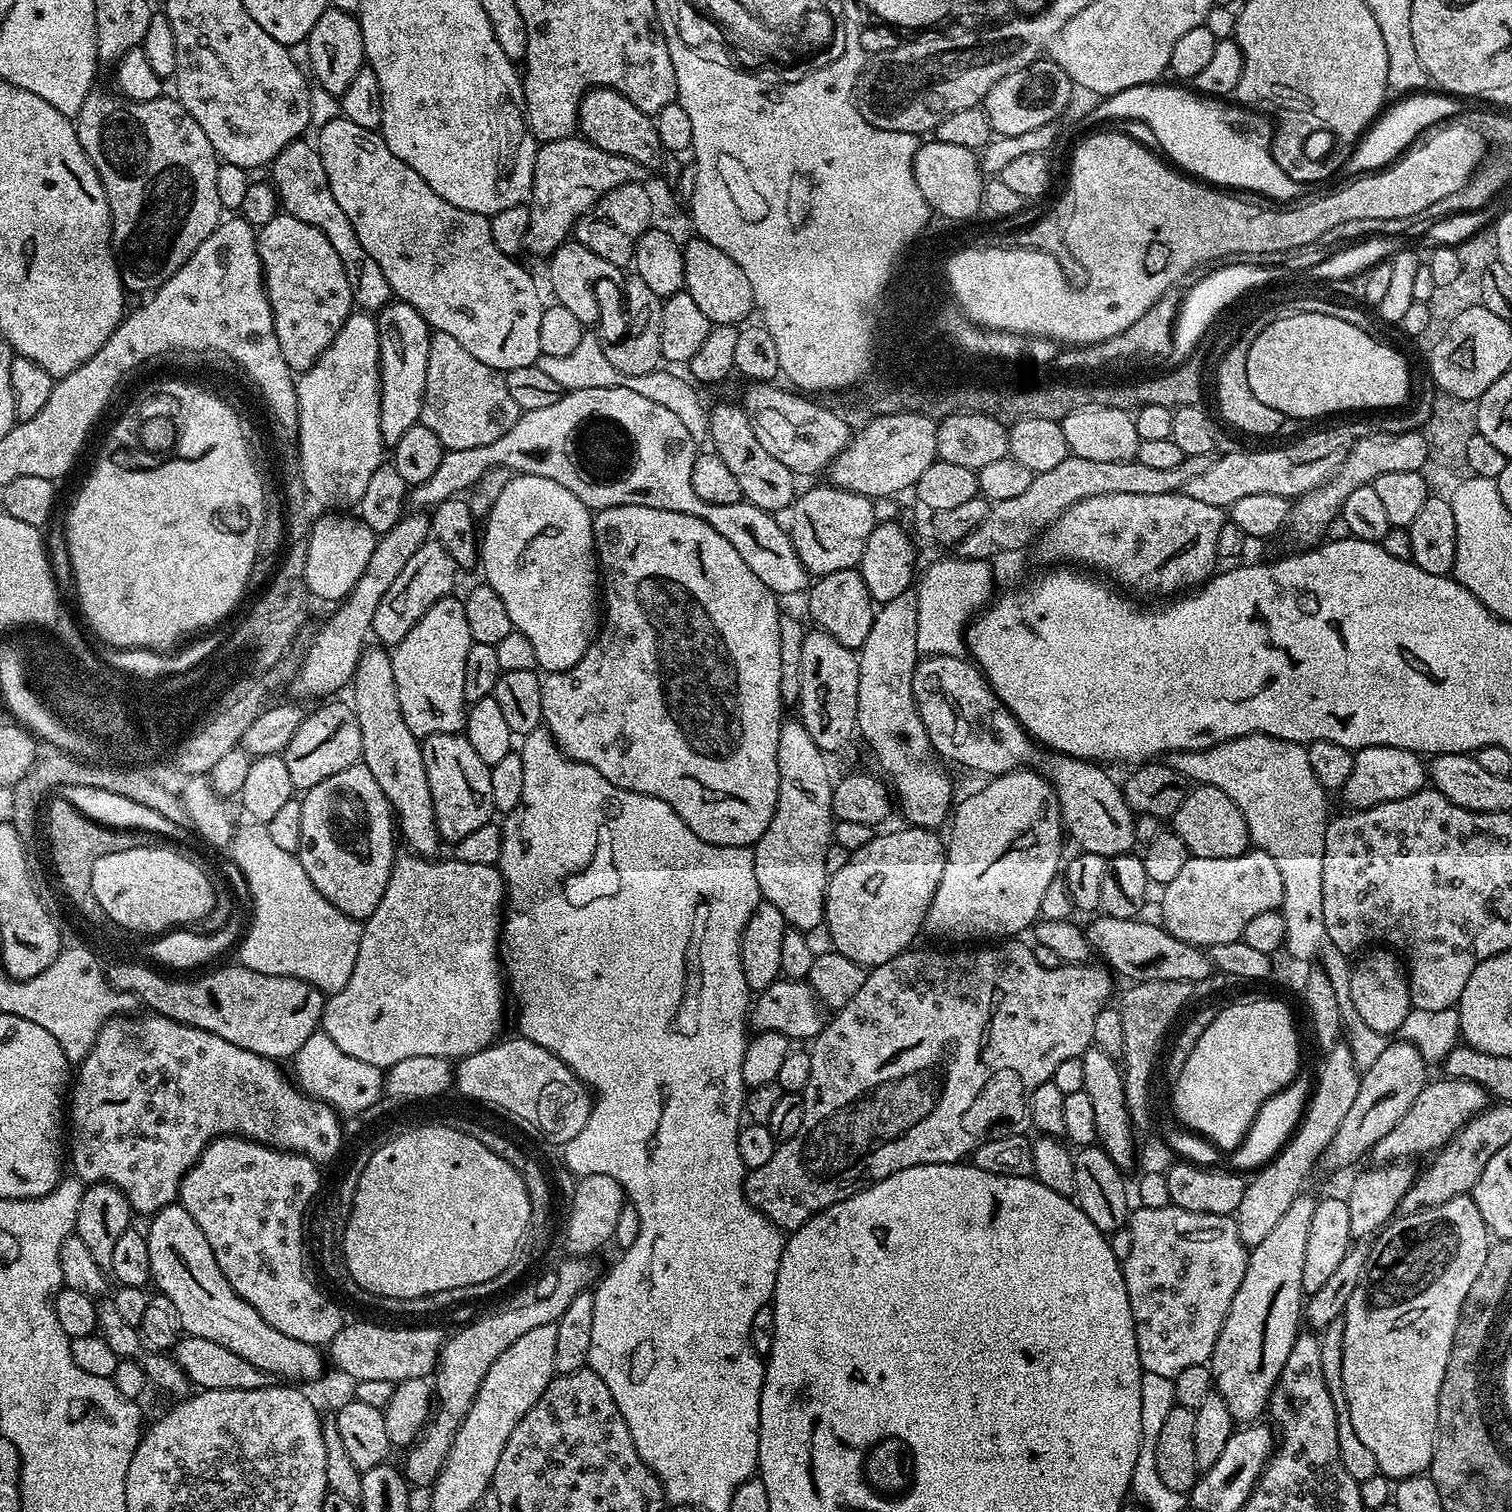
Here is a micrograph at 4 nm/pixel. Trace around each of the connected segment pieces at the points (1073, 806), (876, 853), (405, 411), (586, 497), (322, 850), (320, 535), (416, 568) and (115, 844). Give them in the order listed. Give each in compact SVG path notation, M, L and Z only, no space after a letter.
M925 655L913 671L913 698L921 716L926 734L932 743L932 751L945 761L953 760L972 772L981 772L984 778L1001 776L1018 768L1029 768L1050 781L1060 803L1060 819L1065 833L1077 845L1079 851L1098 854L1105 858L1133 851L1136 844L1136 820L1132 807L1126 802L1123 787L1112 781L1107 767L1090 760L1079 760L1064 752L1053 752L1028 735L1027 730L1016 721L1014 714L994 694L984 673L971 659L960 656Z
M903 827L897 832L873 835L872 840L862 846L862 850L849 855L842 870L831 873L828 878L824 924L832 939L831 947L869 970L877 968L882 962L890 962L890 958L913 947L912 939L919 934L920 928L922 932L925 927L930 904L938 890L938 882L942 882L945 841L941 837L939 840L937 833L931 828Z
M399 302L385 304L380 309L376 325L380 343L380 429L385 445L394 446L410 426L420 423L433 331L414 306Z
M591 388L590 390L565 391L558 402L544 407L542 410L521 412L518 422L498 442L490 442L482 446L474 446L470 450L445 451L442 462L438 462L438 470L426 478L426 482L415 485L409 491L407 503L416 510L428 510L438 502L451 496L467 493L482 478L482 474L491 468L511 468L513 473L527 474L550 478L550 482L558 482L558 486L566 486L570 494L586 505L589 510L599 510L610 506L654 506L654 510L674 510L678 514L690 514L702 518L738 554L742 554L746 566L766 582L769 590L777 597L792 596L795 592L803 593L809 587L810 577L802 566L798 554L792 545L791 535L779 524L773 513L747 502L718 506L710 502L702 502L698 494L694 494L694 482L690 482L692 467L698 455L698 444L690 438L690 430L682 426L678 414L666 410L666 406L658 406L658 402L650 402L643 394L634 394L629 388Z
M357 762L307 789L300 805L302 838L298 855L306 878L330 906L338 906L352 920L368 920L378 910L382 894L386 894L386 882L390 882L392 863L398 855L394 813L382 786L363 762Z
M328 510L318 518L307 538L304 581L309 593L315 599L317 596L320 600L343 601L344 597L352 592L358 578L362 578L362 574L367 570L370 554L374 554L377 533L372 532L359 515Z
M429 538L422 546L418 546L418 550L414 550L410 562L406 562L398 578L394 578L390 590L382 594L382 602L378 602L378 610L374 610L371 635L375 639L377 636L380 639L377 641L384 646L394 646L402 642L402 638L410 634L418 618L422 618L422 614L426 614L426 610L430 610L434 602L453 595L452 587L456 584L456 575L458 569L454 558L446 554L446 550L439 542Z
M59 798L52 799L49 799L46 804L46 818L48 814L48 822L46 821L46 831L48 833L46 848L50 853L50 862L52 858L52 868L56 871L56 880L60 883L60 888L64 891L65 898L86 919L103 921L105 919L104 911L102 906L98 906L98 898L94 898L94 886L92 885L94 862L98 862L98 858L102 858L106 854L118 854L122 850L145 847L150 840L149 833L129 830L127 828L108 828L105 824L99 824L90 818L86 818L86 814L82 814L82 810L74 810L74 806L70 806L70 802Z

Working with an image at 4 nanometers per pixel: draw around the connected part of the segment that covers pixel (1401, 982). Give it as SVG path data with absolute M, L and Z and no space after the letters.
M1374 948L1364 955L1361 955L1358 958L1361 959L1357 959L1353 965L1350 982L1351 1002L1354 1004L1355 1012L1366 1026L1383 1036L1393 1035L1399 1031L1412 1009L1403 961L1386 948Z

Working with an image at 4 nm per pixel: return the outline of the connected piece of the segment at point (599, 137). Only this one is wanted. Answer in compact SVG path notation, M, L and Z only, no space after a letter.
M593 88L582 98L578 132L594 146L610 154L630 158L649 170L655 170L660 159L665 159L666 156L660 145L655 119L649 113L638 110L634 102L630 102L622 93L615 92L612 88Z

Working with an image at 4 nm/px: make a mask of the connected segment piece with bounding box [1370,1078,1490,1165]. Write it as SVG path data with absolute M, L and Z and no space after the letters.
M1447 1078L1433 1079L1425 1083L1424 1089L1414 1098L1414 1106L1402 1114L1398 1126L1386 1134L1386 1138L1374 1145L1370 1153L1371 1159L1377 1165L1404 1162L1408 1156L1420 1156L1423 1152L1435 1153L1447 1144L1448 1139L1458 1131L1468 1120L1473 1120L1476 1115L1489 1107L1490 1096L1481 1084L1469 1080L1449 1080Z

